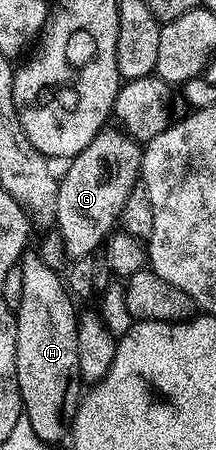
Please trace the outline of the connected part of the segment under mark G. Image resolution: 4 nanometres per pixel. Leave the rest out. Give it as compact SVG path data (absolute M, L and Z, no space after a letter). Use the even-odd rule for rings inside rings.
M111 128L101 129L100 134L80 152L77 157L71 158L67 162L68 170L64 177L59 178L58 199L56 200L56 223L55 232L59 233L64 241L64 251L72 259L88 259L92 252L99 250L104 242L108 240L110 234L117 228L122 207L130 195L130 191L140 177L140 159L142 149L137 142L133 141L126 133L115 131L111 133Z

